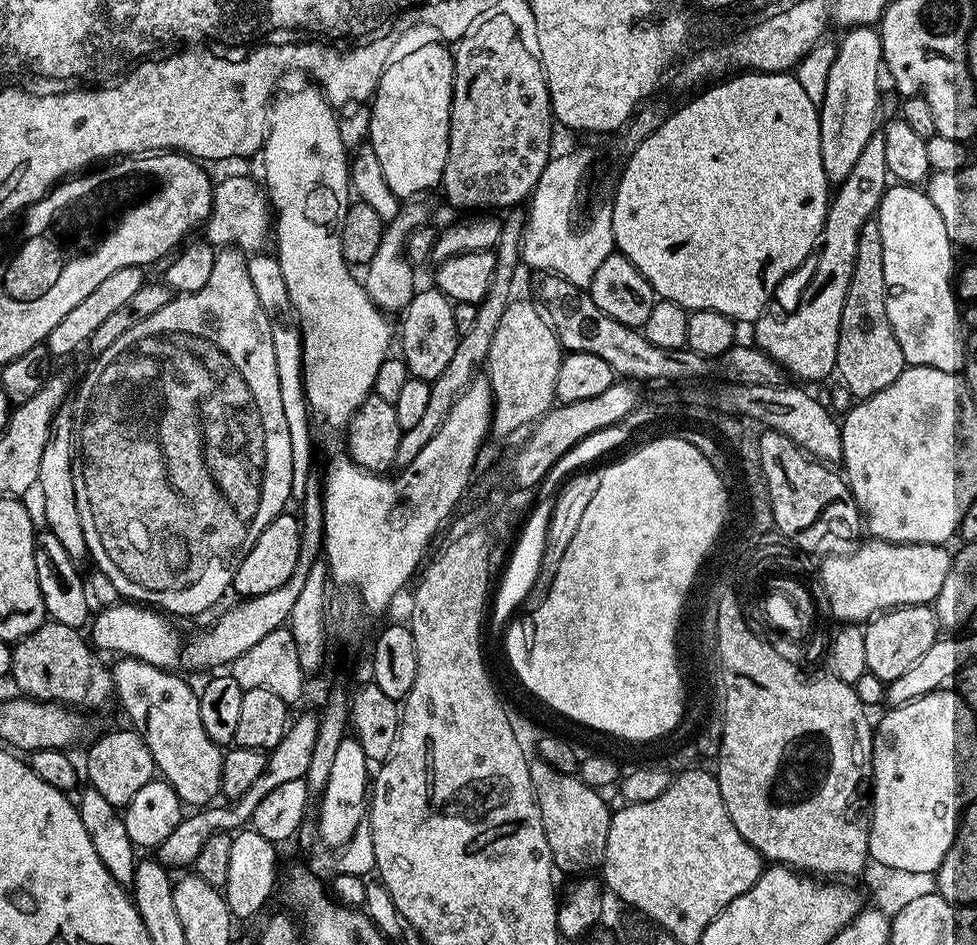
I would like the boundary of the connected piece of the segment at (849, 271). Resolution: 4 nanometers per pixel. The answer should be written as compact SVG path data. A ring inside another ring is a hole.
M865 154L858 158L858 162L854 162L854 170L850 170L845 180L839 181L837 188L840 189L837 192L835 189L831 197L828 213L820 231L818 255L815 257L816 269L813 270L812 277L809 278L808 285L805 286L804 293L796 304L796 309L786 313L785 316L765 314L755 321L755 347L768 352L770 358L774 358L774 362L778 362L789 377L797 376L800 380L824 380L836 371L842 306L846 302L846 290L850 290L850 278L854 274L854 258L858 258L858 234L862 234L862 226L866 226L866 222L877 215L880 200L886 191L885 173L881 171L878 164L876 169L876 164L870 157L871 155Z

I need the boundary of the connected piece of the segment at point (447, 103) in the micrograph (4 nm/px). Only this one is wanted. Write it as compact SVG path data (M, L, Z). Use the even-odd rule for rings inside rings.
M447 43L443 48L420 48L400 64L385 65L371 97L367 143L378 154L386 186L401 201L441 187L448 157L455 65L453 49Z

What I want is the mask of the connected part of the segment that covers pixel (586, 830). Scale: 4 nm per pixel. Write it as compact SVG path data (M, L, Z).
M539 758L529 763L528 769L553 865L559 871L561 868L564 872L576 872L572 874L588 874L592 872L591 868L599 869L604 862L606 838L612 821L607 799L597 789L585 786L579 775L560 773Z

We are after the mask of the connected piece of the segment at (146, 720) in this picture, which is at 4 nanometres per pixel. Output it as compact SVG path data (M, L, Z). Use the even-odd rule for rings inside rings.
M122 656L115 662L117 664L113 663L110 668L115 699L120 699L125 714L132 719L131 727L143 736L152 760L156 763L156 772L176 791L181 805L211 805L215 801L212 799L221 795L224 752L221 745L214 743L206 734L206 726L202 726L202 710L197 689L192 689L182 677L176 676L180 674L175 671L150 666L150 662L142 662L138 658Z

